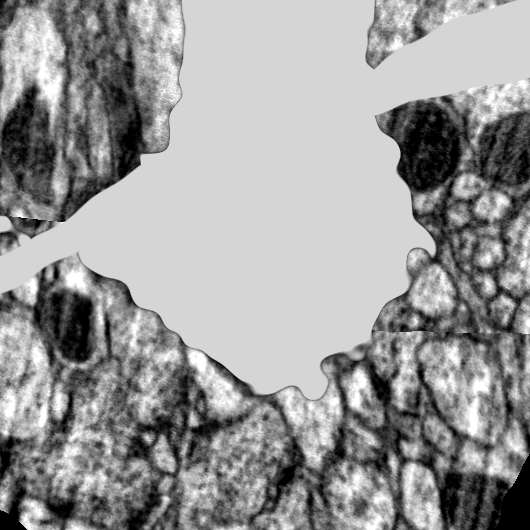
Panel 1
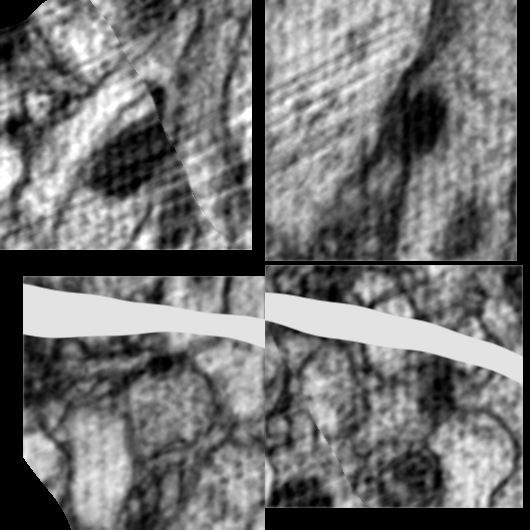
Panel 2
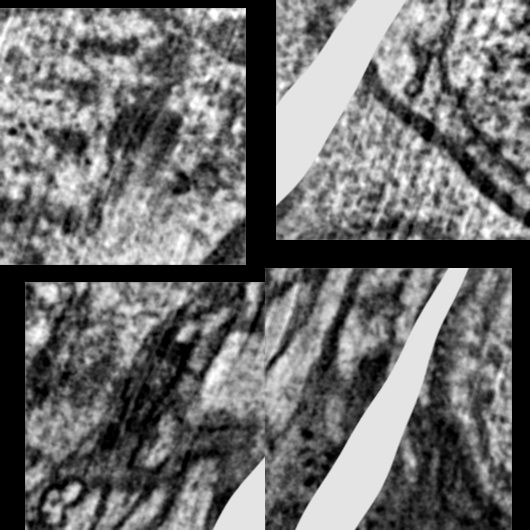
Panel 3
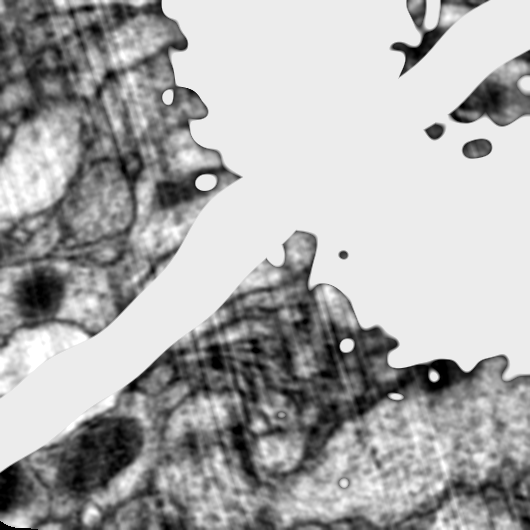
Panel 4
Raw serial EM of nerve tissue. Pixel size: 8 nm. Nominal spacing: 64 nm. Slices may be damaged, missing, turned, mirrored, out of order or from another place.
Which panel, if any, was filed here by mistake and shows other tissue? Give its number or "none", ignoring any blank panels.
3

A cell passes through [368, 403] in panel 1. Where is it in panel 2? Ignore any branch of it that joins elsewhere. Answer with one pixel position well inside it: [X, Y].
[271, 354]

